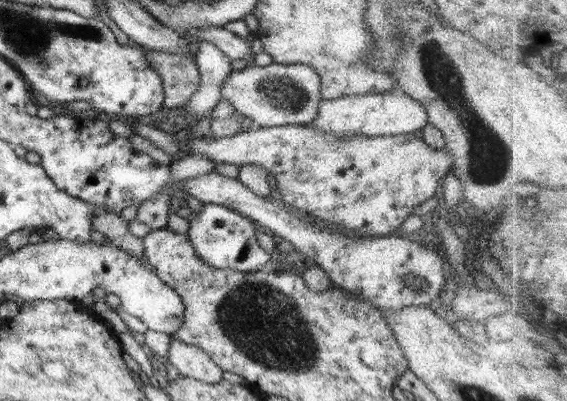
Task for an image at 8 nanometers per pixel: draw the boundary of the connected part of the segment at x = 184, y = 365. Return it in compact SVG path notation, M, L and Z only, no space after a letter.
M171 337L167 355L169 362L178 369L180 376L191 377L209 384L218 383L223 379L223 369L199 347Z

